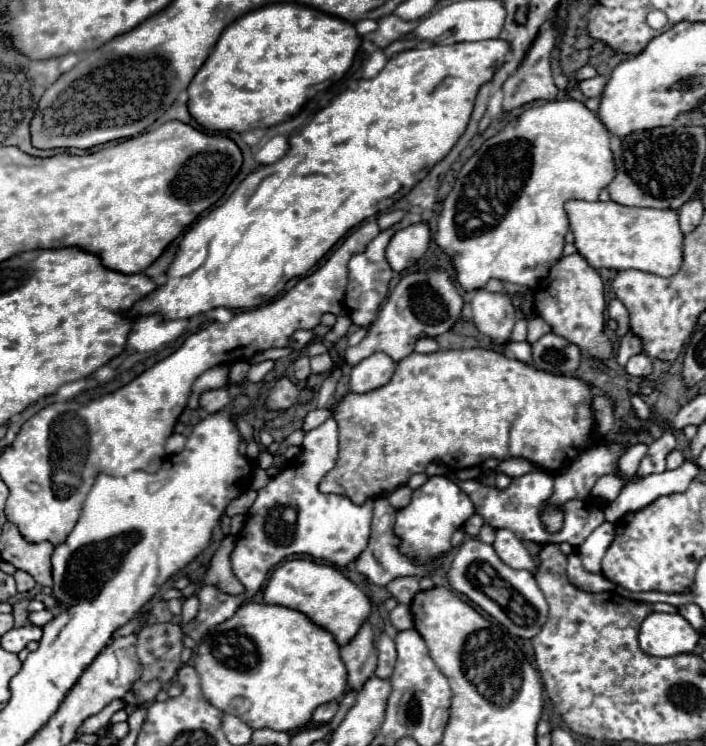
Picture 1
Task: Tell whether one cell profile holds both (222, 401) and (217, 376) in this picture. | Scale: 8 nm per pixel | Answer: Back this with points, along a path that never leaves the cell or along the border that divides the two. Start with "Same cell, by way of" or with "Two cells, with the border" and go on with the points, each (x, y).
Two cells, with the border (200, 407), (199, 395), (201, 395), (201, 393), (204, 393), (205, 391), (210, 391), (211, 389), (220, 389), (221, 387), (228, 386)

